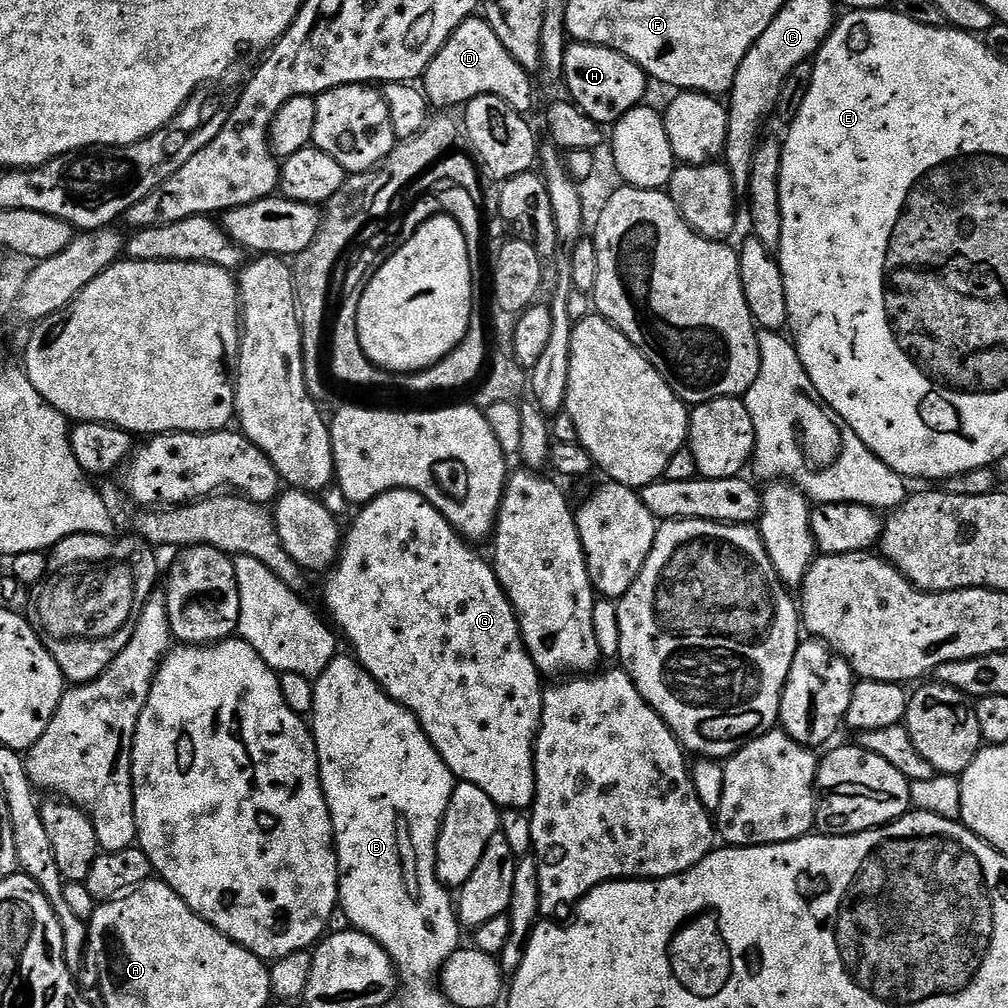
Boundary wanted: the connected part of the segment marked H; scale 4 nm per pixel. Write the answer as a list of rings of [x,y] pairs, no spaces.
[[[569,43],[564,55],[562,84],[568,87],[571,103],[601,126],[615,125],[630,109],[637,107],[650,85],[649,77],[630,58],[597,44]]]

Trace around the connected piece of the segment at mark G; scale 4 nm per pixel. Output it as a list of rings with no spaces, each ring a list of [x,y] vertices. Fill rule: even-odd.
[[[394,488],[390,492],[382,493],[381,496],[371,497],[357,512],[360,513],[353,518],[352,525],[343,533],[340,555],[334,567],[327,573],[328,581],[324,584],[324,604],[332,615],[331,623],[343,639],[345,636],[352,643],[351,651],[355,659],[360,667],[365,668],[373,676],[380,689],[391,700],[413,712],[422,730],[436,747],[437,754],[446,762],[457,781],[478,786],[478,790],[486,790],[486,794],[490,794],[496,807],[501,810],[531,809],[532,803],[536,800],[536,734],[540,731],[544,705],[544,688],[542,683],[540,684],[542,673],[536,669],[536,664],[530,658],[520,633],[520,619],[516,617],[504,587],[496,577],[495,567],[489,561],[487,564],[472,549],[475,547],[453,528],[452,523],[425,496],[420,496],[408,488]]]

